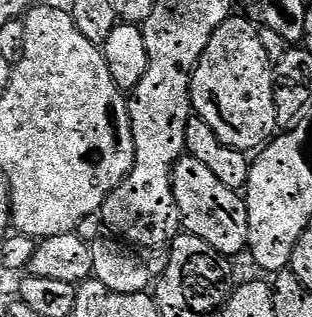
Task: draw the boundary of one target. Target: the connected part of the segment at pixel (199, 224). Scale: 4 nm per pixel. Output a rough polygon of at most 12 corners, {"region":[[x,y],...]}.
{"region":[[188,155],[173,167],[186,234],[226,259],[249,247],[242,194]]}

